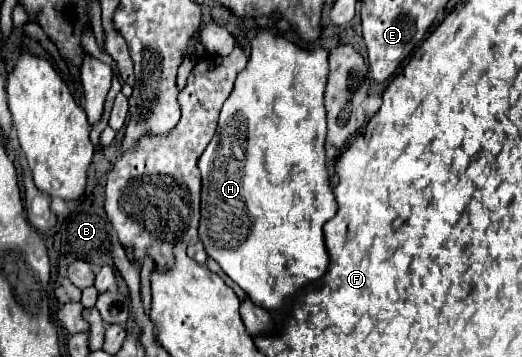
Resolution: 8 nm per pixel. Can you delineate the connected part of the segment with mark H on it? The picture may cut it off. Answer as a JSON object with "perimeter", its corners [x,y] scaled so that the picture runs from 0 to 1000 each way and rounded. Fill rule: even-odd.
{"perimeter":[[[502,87],[487,115],[483,115],[483,148],[475,165],[471,193],[456,210],[452,238],[444,266],[433,277],[425,311],[421,311],[421,345],[418,361],[402,395],[402,406],[395,412],[395,423],[387,429],[379,468],[387,479],[387,608],[383,608],[383,641],[379,658],[391,675],[391,697],[398,709],[402,725],[410,725],[425,759],[452,787],[479,832],[479,843],[494,860],[506,860],[513,871],[548,860],[567,821],[609,787],[609,776],[625,770],[625,754],[632,742],[628,731],[628,703],[625,703],[625,681],[621,681],[621,625],[628,613],[636,613],[644,602],[644,557],[636,546],[632,513],[628,513],[628,479],[625,479],[625,451],[621,451],[621,389],[625,389],[625,311],[621,311],[621,258],[628,216],[628,157],[625,137],[571,137],[563,120],[521,98],[517,87]]]}

